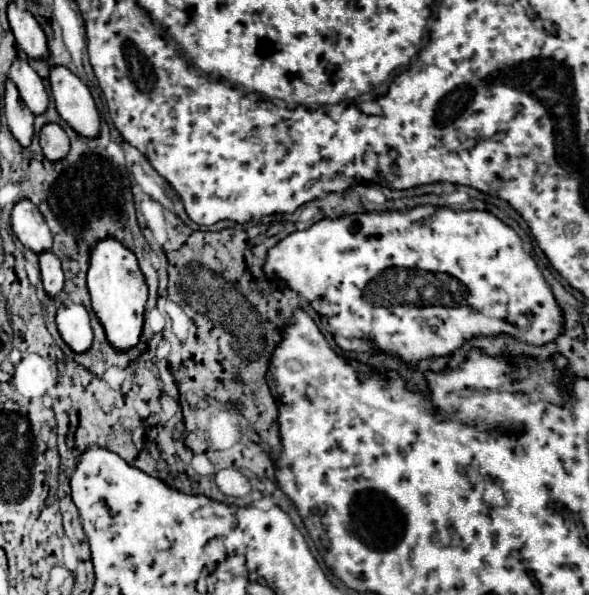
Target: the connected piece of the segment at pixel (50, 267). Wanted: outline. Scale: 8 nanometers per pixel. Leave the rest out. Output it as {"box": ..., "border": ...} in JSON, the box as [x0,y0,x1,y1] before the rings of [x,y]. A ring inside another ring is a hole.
{"box":[40,251,64,297],"border":[[[54,251],[40,253],[40,269],[42,269],[42,283],[44,283],[46,293],[56,297],[62,291],[64,273],[62,273],[60,259],[54,255]]]}

